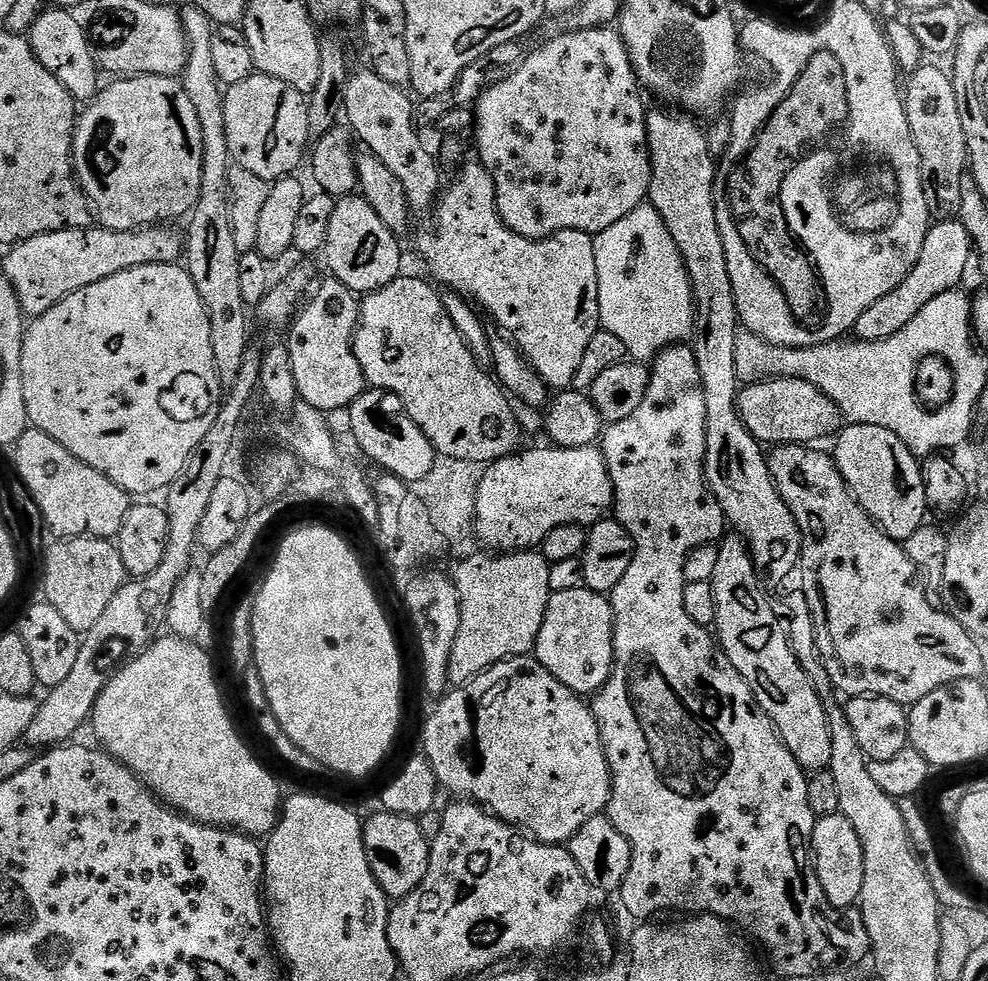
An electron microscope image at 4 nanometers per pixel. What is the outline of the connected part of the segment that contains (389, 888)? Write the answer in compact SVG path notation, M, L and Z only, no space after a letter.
M376 810L369 820L363 821L363 826L366 858L378 886L393 901L403 900L420 885L428 873L430 842L422 834L419 819Z

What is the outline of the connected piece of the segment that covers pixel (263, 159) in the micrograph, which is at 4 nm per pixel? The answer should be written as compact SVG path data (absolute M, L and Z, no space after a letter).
M254 74L246 78L246 82L231 85L223 93L225 110L226 142L229 154L235 167L250 170L250 174L258 174L258 178L269 182L284 179L293 175L300 163L305 163L306 153L310 148L308 134L308 100L299 87L287 84L273 76Z

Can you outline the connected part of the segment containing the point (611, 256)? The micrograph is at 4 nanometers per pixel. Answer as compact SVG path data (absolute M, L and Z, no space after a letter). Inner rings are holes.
M651 203L639 204L622 222L614 222L614 226L595 233L594 262L598 270L598 306L603 331L616 335L633 361L651 362L665 348L679 345L693 335L694 305L688 271L670 230L666 230Z

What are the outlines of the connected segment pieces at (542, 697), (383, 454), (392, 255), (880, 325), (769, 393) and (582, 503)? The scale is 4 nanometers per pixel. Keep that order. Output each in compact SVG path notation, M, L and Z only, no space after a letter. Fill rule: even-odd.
M531 655L514 656L511 660L503 660L501 664L496 664L479 676L472 677L470 683L453 687L440 700L433 713L426 717L422 727L428 731L428 746L422 750L423 755L427 756L430 766L435 769L436 783L445 793L453 792L456 795L453 797L467 798L483 806L498 819L505 820L509 826L523 830L529 837L539 840L542 844L567 845L568 840L578 833L581 826L607 809L608 799L612 793L612 771L608 765L606 750L602 746L598 722L591 707L575 692L562 686L562 682L558 682L558 678L554 678L554 674L547 672Z
M368 386L361 396L354 398L352 405L346 409L347 431L360 438L363 448L367 448L368 452L379 460L381 467L396 471L399 479L406 479L414 485L419 485L427 481L434 470L438 457L436 448L409 416L397 414L389 420L380 420L380 396L382 397L381 389Z
M353 194L337 199L330 218L330 234L326 234L322 253L323 259L328 259L327 271L351 292L377 292L401 275L400 244L396 236L397 233L388 228L378 214L374 214L374 206L370 206L363 196Z
M940 224L929 227L926 234L926 242L922 242L922 254L918 254L918 262L914 262L914 270L902 278L902 286L890 290L886 298L878 298L870 310L862 313L862 318L858 318L854 329L855 339L862 342L872 342L881 340L887 336L893 336L926 302L933 300L938 294L951 292L957 287L956 284L964 276L964 271L968 268L968 254L970 255L970 241L967 233L960 226L947 228Z
M789 376L745 383L736 397L736 405L742 422L746 422L746 430L750 430L750 434L764 446L812 446L823 436L831 437L842 424L840 411L830 397L818 390L818 386Z
M599 447L532 448L483 469L477 488L475 535L497 553L536 550L554 526L591 526L613 511L612 483Z

